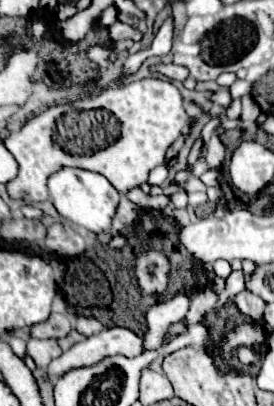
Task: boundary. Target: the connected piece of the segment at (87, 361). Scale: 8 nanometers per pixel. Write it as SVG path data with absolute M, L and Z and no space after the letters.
M122 326L104 328L102 332L74 344L62 356L52 360L46 372L50 378L60 378L70 368L92 366L100 362L102 358L114 356L114 354L132 358L132 356L138 356L142 350L144 350L144 338L134 334L132 330L122 328Z

